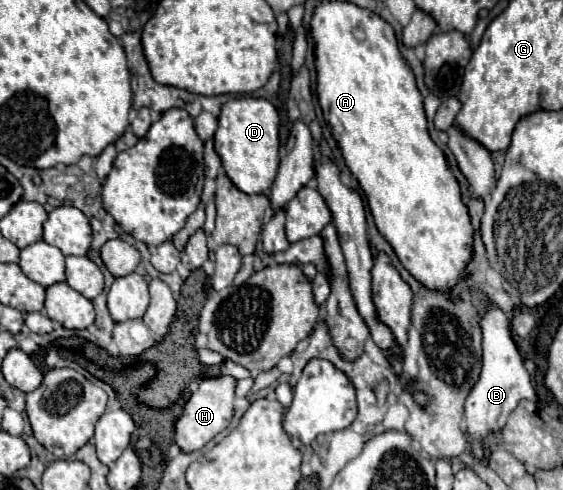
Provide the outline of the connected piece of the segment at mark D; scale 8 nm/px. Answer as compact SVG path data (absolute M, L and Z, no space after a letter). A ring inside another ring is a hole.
M235 98L229 100L221 108L219 116L219 128L215 132L215 150L223 162L223 168L231 182L245 194L263 194L271 188L277 176L277 166L279 166L279 114L275 106L269 100L263 98Z

